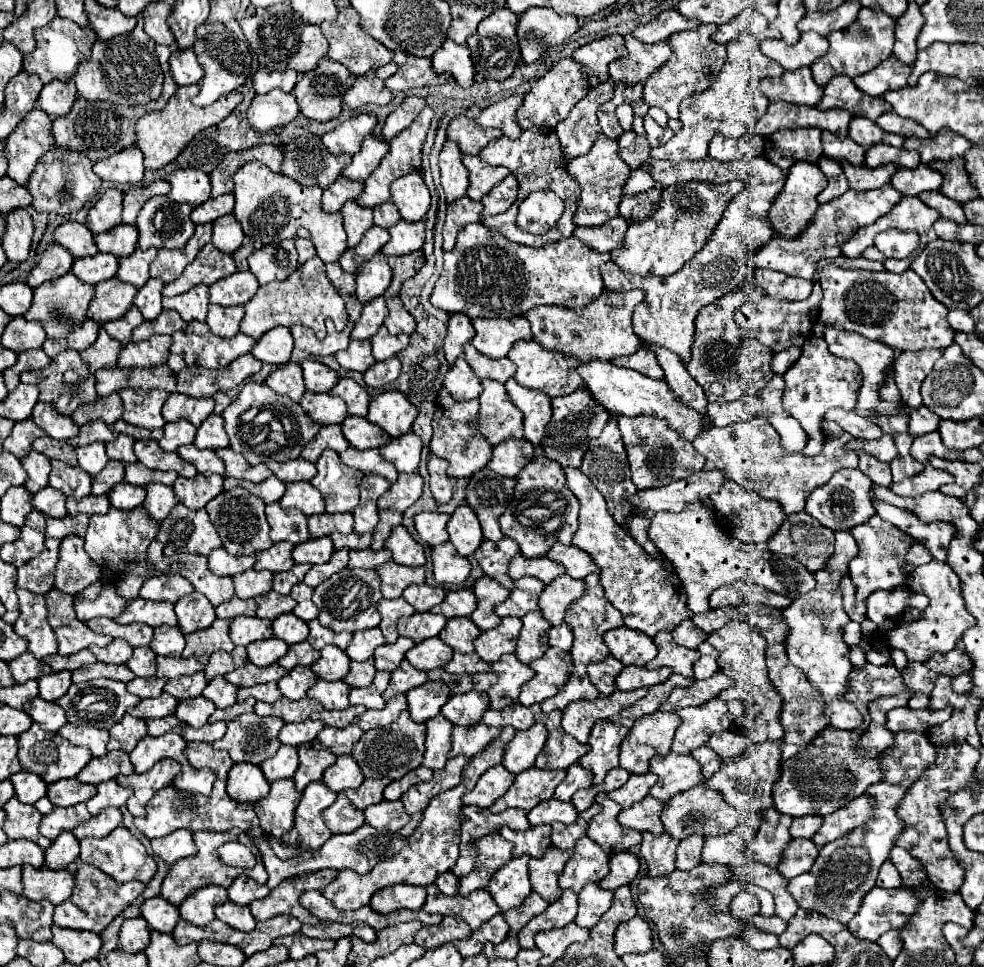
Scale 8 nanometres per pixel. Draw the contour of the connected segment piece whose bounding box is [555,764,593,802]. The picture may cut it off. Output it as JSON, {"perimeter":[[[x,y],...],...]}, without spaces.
{"perimeter":[[[573,764],[573,766],[567,770],[565,780],[555,788],[555,798],[561,800],[561,802],[569,802],[571,796],[573,796],[577,790],[589,788],[591,784],[593,784],[591,772],[589,772],[589,770],[583,770],[579,764]]]}

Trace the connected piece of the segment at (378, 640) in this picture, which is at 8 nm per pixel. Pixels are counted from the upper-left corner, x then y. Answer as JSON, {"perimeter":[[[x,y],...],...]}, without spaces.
{"perimeter":[[[369,628],[369,630],[363,630],[363,632],[355,632],[353,640],[349,642],[345,652],[351,660],[365,662],[367,658],[373,656],[373,650],[377,646],[383,646],[383,644],[385,644],[385,638],[383,638],[381,630],[379,628]]]}

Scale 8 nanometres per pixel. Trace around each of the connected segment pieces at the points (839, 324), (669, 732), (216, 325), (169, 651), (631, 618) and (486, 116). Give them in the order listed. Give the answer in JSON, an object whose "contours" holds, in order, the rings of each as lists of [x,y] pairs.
{"contours":[[[[827,264],[819,272],[819,284],[823,290],[823,300],[817,320],[823,322],[823,326],[833,326],[843,332],[857,332],[869,340],[885,342],[899,352],[917,352],[923,348],[945,350],[953,344],[955,330],[951,330],[947,322],[949,310],[933,298],[925,282],[913,270],[891,274],[843,270],[835,264]]],[[[655,712],[649,716],[643,716],[639,720],[635,720],[633,728],[629,730],[629,734],[625,736],[625,740],[621,742],[621,768],[627,768],[631,774],[645,774],[647,772],[647,762],[651,760],[651,756],[657,754],[669,754],[675,730],[679,726],[679,716],[677,714],[667,714],[667,712]]],[[[209,304],[207,324],[213,334],[221,338],[233,338],[239,332],[241,320],[243,320],[243,306]]],[[[157,626],[153,640],[151,640],[151,650],[159,656],[173,656],[179,658],[183,648],[185,648],[185,638],[179,628],[171,626]]],[[[567,468],[567,488],[579,498],[579,530],[573,536],[573,546],[585,550],[595,564],[601,568],[601,586],[605,590],[605,598],[623,614],[625,626],[645,632],[655,638],[659,632],[673,632],[683,620],[691,618],[691,610],[687,610],[687,600],[683,594],[683,586],[677,576],[669,576],[663,570],[663,562],[651,558],[635,540],[621,528],[609,514],[605,498],[599,490],[589,482],[583,472],[575,468]]],[[[523,96],[503,98],[497,104],[491,104],[489,108],[485,108],[476,122],[481,128],[497,128],[503,132],[503,136],[515,140],[521,134],[517,122],[515,122],[515,110],[523,104],[521,100],[523,100]]]]}

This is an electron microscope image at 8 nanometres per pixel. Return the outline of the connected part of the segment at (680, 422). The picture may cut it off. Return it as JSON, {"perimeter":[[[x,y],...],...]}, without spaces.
{"perimeter":[[[581,362],[577,370],[583,376],[593,398],[601,406],[607,406],[609,412],[623,414],[623,416],[647,414],[647,416],[665,418],[669,428],[673,428],[687,442],[693,442],[695,438],[699,438],[699,434],[705,428],[711,426],[711,422],[707,422],[707,418],[703,418],[703,414],[695,412],[693,408],[683,404],[679,398],[675,398],[665,380],[651,380],[651,378],[647,378],[647,376],[635,372],[635,370],[619,368],[613,362]]]}

